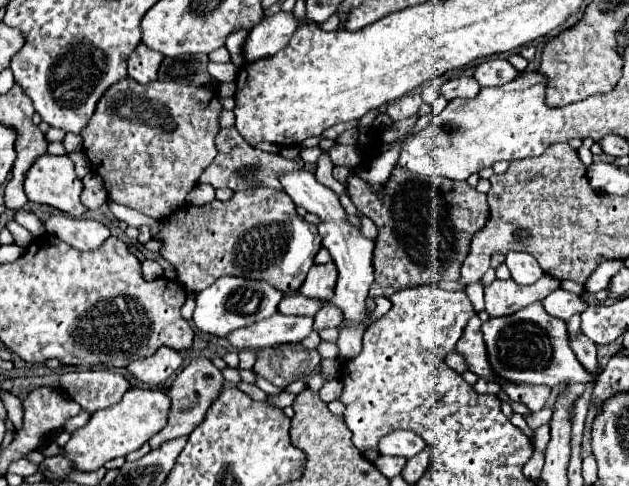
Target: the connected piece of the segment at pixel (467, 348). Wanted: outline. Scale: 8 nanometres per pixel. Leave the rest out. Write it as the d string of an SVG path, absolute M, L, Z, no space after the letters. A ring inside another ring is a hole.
M473 314L473 318L469 318L469 322L463 330L463 336L459 338L459 342L455 346L455 352L465 358L467 366L473 374L491 378L493 372L491 372L491 366L487 360L487 350L485 350L483 336L481 336L481 320L477 314Z

